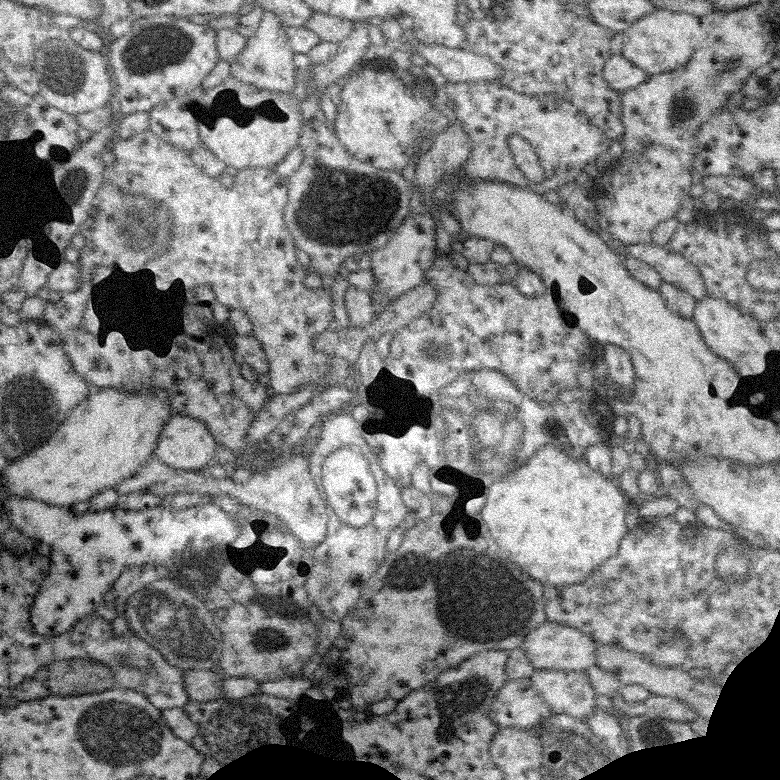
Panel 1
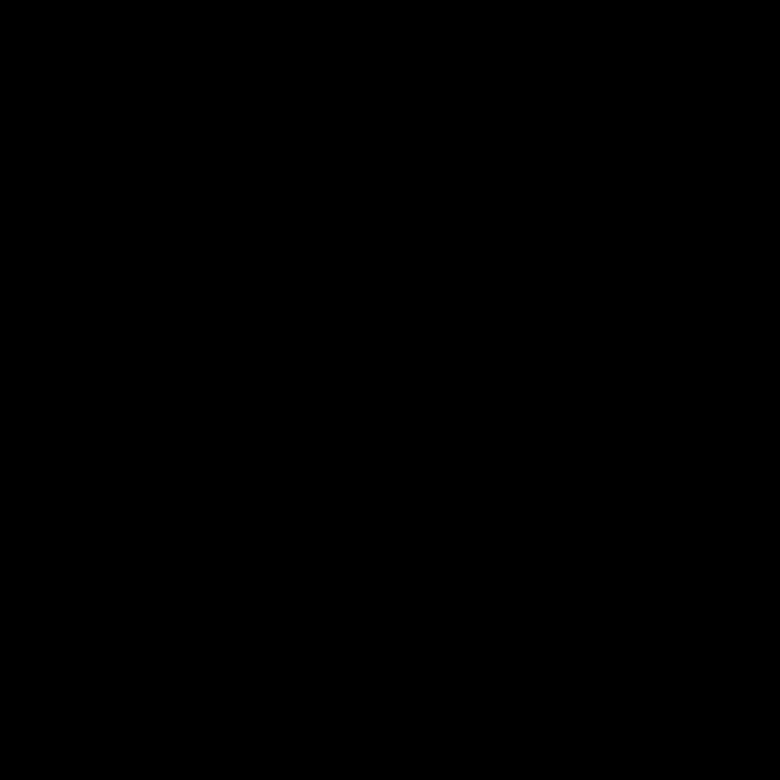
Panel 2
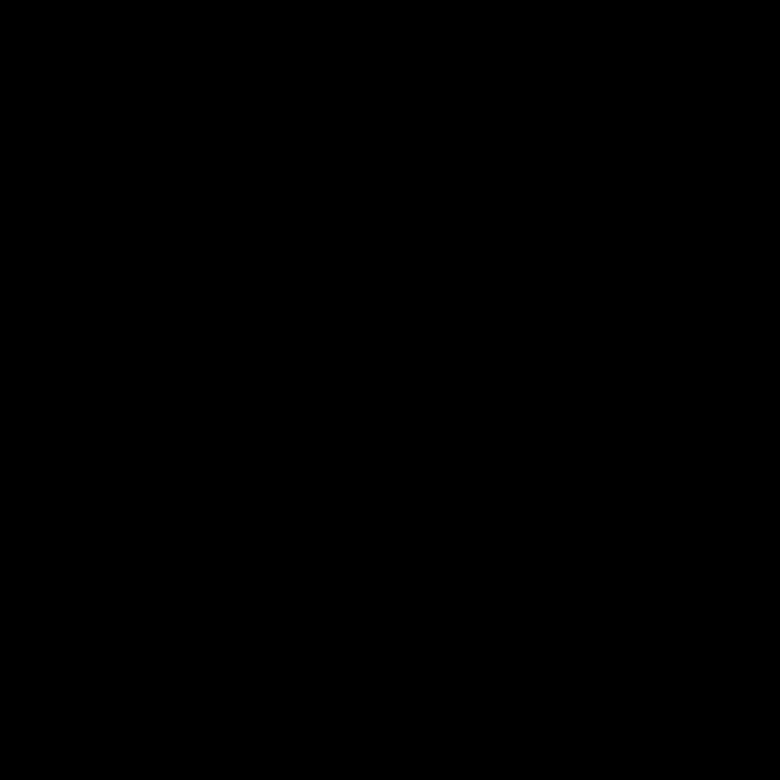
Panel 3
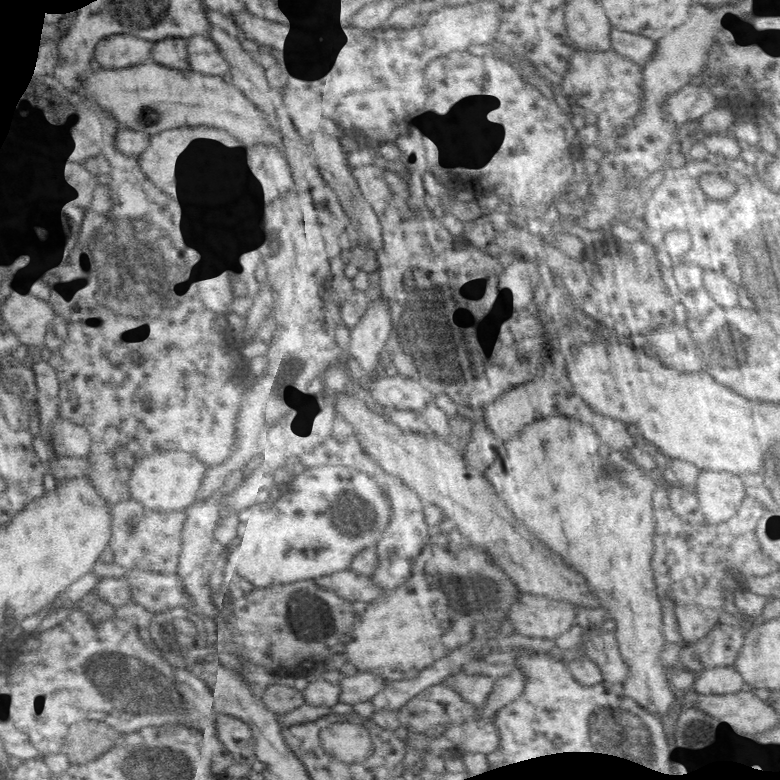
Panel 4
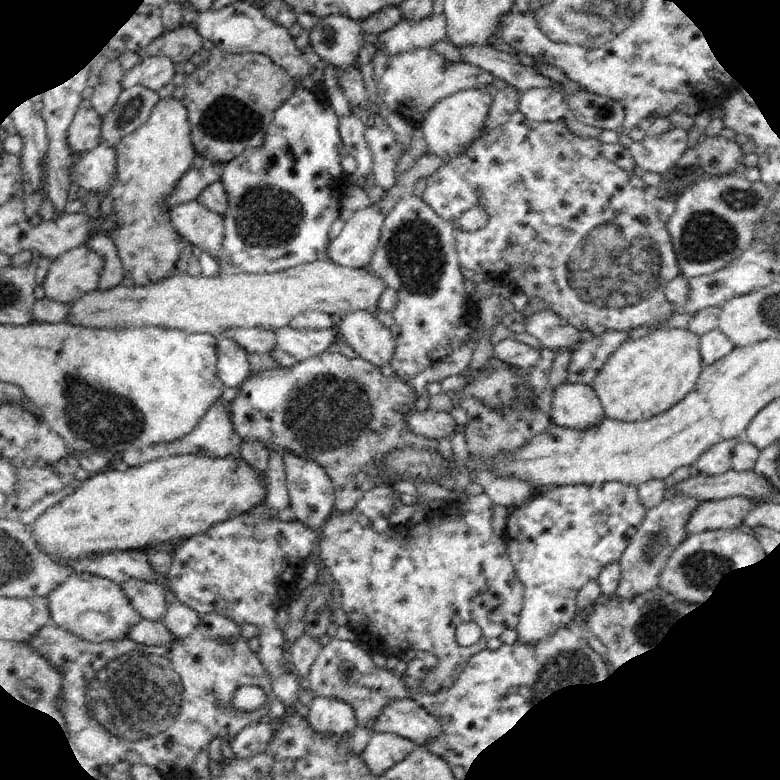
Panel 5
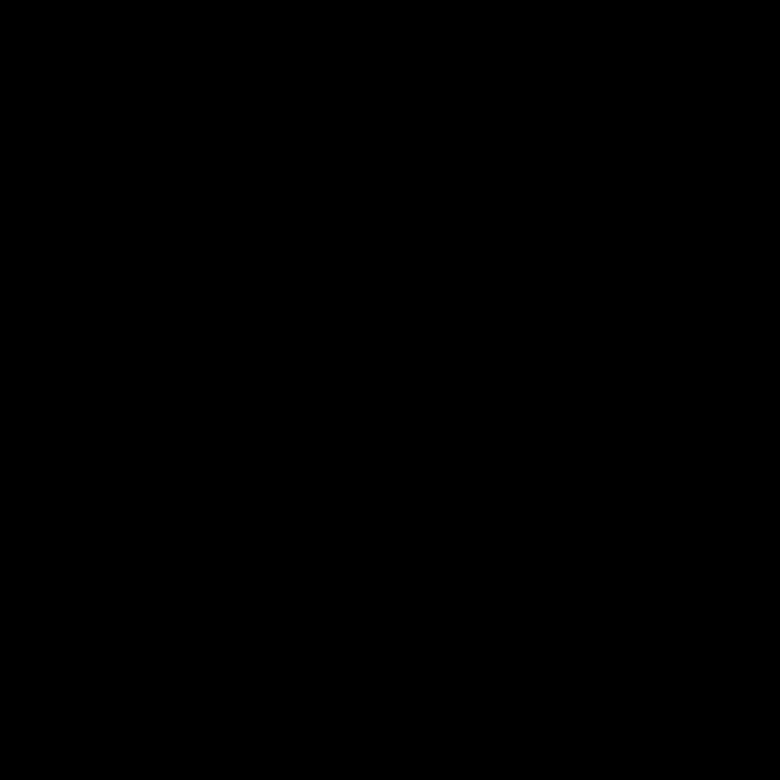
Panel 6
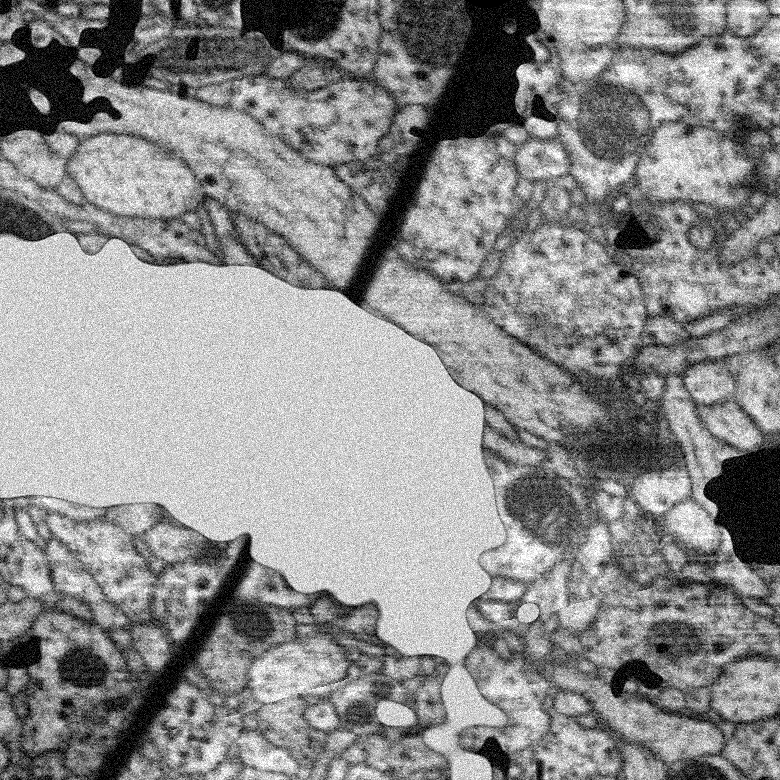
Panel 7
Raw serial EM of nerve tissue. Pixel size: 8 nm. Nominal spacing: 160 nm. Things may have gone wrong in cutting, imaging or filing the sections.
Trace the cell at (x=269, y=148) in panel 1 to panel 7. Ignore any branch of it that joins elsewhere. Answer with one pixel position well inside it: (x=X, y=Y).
(x=127, y=176)

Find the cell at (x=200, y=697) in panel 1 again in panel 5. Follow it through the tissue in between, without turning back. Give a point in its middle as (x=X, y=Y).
(x=177, y=46)

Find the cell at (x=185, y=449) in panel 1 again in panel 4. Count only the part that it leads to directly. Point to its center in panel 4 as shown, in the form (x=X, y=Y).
(x=168, y=482)

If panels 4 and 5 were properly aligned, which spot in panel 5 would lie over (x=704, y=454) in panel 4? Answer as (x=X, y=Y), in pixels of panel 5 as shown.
(x=56, y=506)

